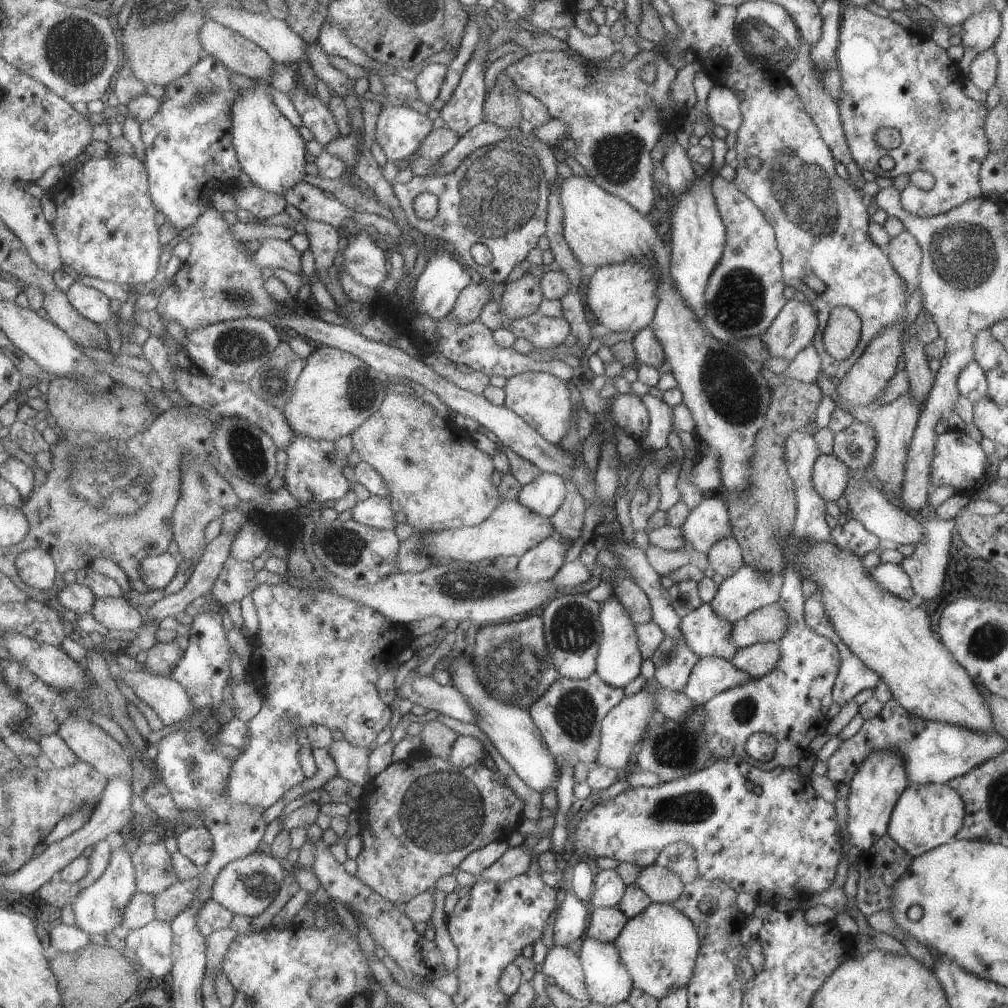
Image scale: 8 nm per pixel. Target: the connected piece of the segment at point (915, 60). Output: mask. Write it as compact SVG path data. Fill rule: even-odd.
M844 1L840 19L836 59L842 97L837 104L842 129L857 166L862 171L873 172L877 177L891 179L898 174L910 174L915 170L929 172L934 178L934 187L930 190L924 191L909 184L900 192L901 208L916 217L934 217L970 198L981 196L978 174L981 163L990 150L983 130L989 112L963 94L965 79L957 62L931 40L931 33L905 29L889 16L879 17L872 13L870 8L865 9ZM881 127L896 128L900 132L897 148L885 150L875 142L873 131ZM881 156L893 159L894 165L890 171L879 167L877 160Z

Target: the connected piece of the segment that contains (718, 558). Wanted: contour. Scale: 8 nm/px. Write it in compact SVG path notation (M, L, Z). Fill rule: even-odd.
M731 536L718 540L706 552L708 566L723 578L731 576L742 565L742 552Z

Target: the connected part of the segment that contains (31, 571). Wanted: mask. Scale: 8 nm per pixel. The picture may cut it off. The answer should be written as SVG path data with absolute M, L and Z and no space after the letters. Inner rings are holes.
M42 548L22 552L16 560L19 577L28 586L44 591L52 591L57 578L54 558Z

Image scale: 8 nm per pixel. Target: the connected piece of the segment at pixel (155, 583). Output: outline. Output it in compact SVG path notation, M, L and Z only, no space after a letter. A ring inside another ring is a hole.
M169 552L148 556L142 562L142 577L151 590L165 590L180 570L179 556L171 556Z

